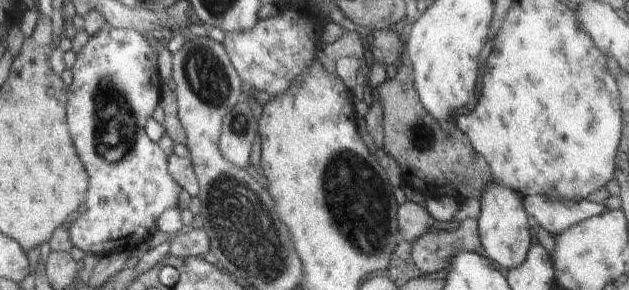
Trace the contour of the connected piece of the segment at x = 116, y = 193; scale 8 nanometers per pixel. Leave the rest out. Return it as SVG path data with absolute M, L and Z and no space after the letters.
M105 22L105 24L101 26L101 29L90 36L89 40L87 40L87 44L76 54L76 62L70 68L73 72L73 84L68 87L67 126L69 126L69 134L71 134L71 138L73 138L77 156L81 158L83 166L85 166L87 172L89 172L89 186L87 186L87 194L85 194L87 210L70 224L68 230L72 244L77 246L83 254L93 254L97 258L100 258L102 256L107 256L107 254L113 250L133 251L143 240L152 238L153 234L157 232L157 220L159 220L159 216L161 216L167 208L177 205L179 192L181 192L182 188L173 180L173 176L169 174L169 169L167 168L168 156L146 133L147 118L151 116L152 112L157 108L157 105L159 105L160 86L163 83L160 80L158 69L158 52L151 48L147 39L145 39L137 29L113 28L108 22Z

